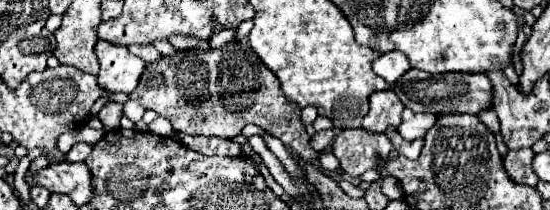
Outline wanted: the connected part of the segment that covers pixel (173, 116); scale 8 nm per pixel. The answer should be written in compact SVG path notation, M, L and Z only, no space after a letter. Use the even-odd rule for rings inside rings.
M233 40L227 42L223 48L209 48L207 52L201 50L177 50L171 56L161 56L157 62L145 64L141 74L139 86L129 94L131 100L137 100L145 110L153 110L159 116L167 118L173 130L183 134L197 134L197 136L219 136L219 138L235 138L247 124L255 124L263 128L267 134L279 138L293 154L299 156L303 162L315 162L319 152L309 146L309 134L301 122L301 108L287 100L279 88L277 76L261 62L261 58L251 50L249 40Z

